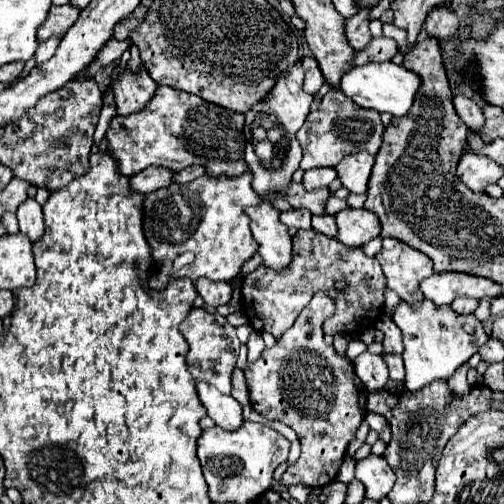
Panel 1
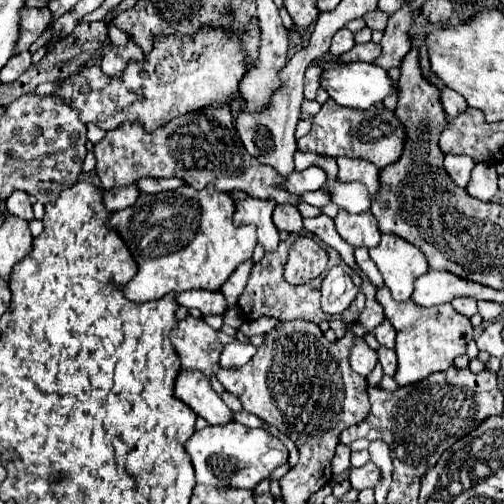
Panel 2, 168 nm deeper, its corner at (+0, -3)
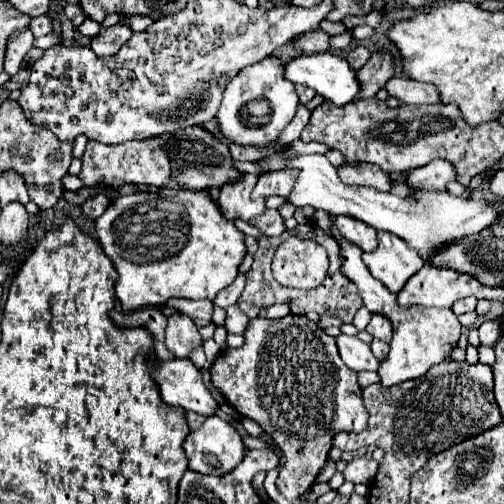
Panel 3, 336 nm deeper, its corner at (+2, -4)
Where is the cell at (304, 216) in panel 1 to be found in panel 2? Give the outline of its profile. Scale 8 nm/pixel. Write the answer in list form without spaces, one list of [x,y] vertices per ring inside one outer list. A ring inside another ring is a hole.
[[[277,205],[273,211],[273,223],[279,231],[287,233],[299,233],[303,229],[301,213],[295,205]]]

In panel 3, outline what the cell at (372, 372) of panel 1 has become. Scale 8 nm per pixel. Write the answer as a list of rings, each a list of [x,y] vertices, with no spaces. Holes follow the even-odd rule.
[[[337,336],[337,346],[339,346],[339,354],[341,360],[355,372],[361,370],[377,370],[379,368],[379,360],[373,356],[369,344],[361,342],[357,336]]]

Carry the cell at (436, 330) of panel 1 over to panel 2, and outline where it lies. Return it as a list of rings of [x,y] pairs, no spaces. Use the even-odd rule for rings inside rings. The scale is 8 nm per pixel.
[[[383,285],[375,293],[375,301],[383,307],[385,317],[397,331],[395,351],[397,351],[397,371],[393,375],[399,387],[411,385],[415,381],[425,379],[435,371],[445,371],[453,365],[457,355],[465,353],[467,341],[473,339],[473,327],[467,317],[457,313],[449,303],[435,307],[419,307],[413,301],[395,301],[389,289]]]

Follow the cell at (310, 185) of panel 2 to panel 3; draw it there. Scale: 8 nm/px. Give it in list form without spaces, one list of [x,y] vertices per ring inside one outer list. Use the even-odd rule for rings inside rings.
[[[277,170],[277,172],[267,172],[259,176],[259,182],[253,190],[253,198],[269,198],[273,194],[277,196],[289,196],[297,180],[297,170]]]

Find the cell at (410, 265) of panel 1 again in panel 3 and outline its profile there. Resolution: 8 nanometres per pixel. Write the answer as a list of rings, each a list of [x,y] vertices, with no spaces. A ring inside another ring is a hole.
[[[379,230],[377,240],[377,250],[365,252],[363,262],[369,272],[387,286],[389,292],[397,294],[397,290],[401,290],[417,270],[421,270],[423,260],[417,250],[409,250],[409,246],[405,246],[405,242],[401,242],[395,234]]]

